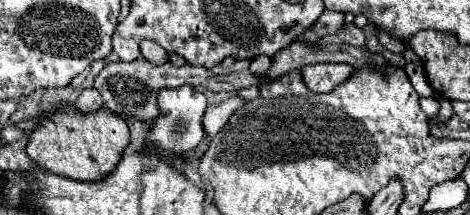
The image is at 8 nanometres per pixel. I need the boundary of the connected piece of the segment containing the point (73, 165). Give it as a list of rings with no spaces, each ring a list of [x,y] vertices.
[[[73,105],[57,107],[53,113],[31,133],[27,155],[43,169],[75,179],[97,183],[115,171],[125,147],[129,145],[129,127],[125,119],[111,111],[95,111],[79,115]]]

